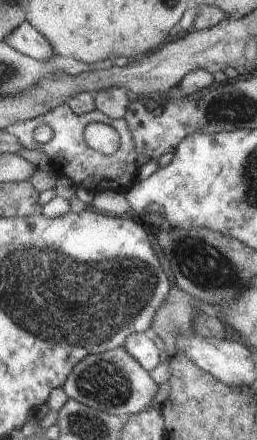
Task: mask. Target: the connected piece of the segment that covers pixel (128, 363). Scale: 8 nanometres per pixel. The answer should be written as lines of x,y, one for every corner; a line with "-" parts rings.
123,346
102,354
86,356
73,367
68,380
62,386
69,398
74,398
92,409
123,417
146,409
158,388
159,385
152,381
146,368
143,368

